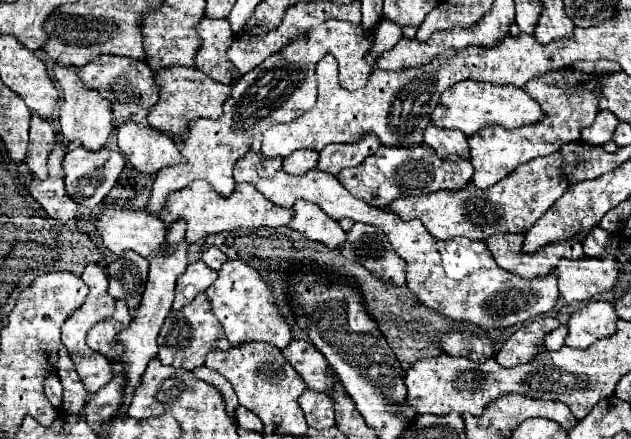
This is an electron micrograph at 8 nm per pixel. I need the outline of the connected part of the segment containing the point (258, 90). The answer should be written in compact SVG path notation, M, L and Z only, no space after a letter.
M329 19L323 25L311 29L311 33L297 37L287 45L283 51L273 53L259 65L259 69L253 69L251 73L245 73L233 87L231 97L223 105L223 115L215 121L211 119L197 119L189 125L187 139L183 141L181 155L189 157L187 163L165 167L157 173L149 207L147 211L155 217L163 209L167 195L187 187L195 179L205 179L215 187L215 191L223 197L233 193L235 181L233 181L233 165L239 157L243 157L247 151L261 153L261 135L263 129L277 125L277 123L291 123L305 111L309 111L317 101L317 75L315 67L317 63L331 53L338 62L339 83L342 87L349 87L351 91L363 87L371 75L371 65L365 61L365 55L369 53L373 45L373 29L367 29L363 25L355 27L347 21Z

